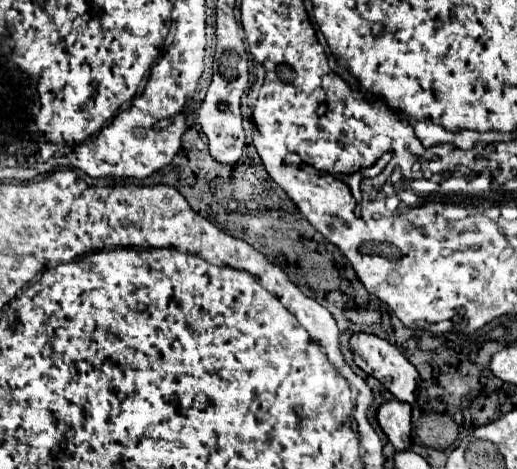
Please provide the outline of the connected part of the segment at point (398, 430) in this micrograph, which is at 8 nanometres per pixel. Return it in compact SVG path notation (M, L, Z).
M397 399L383 403L377 409L377 423L395 449L411 447L411 405Z

